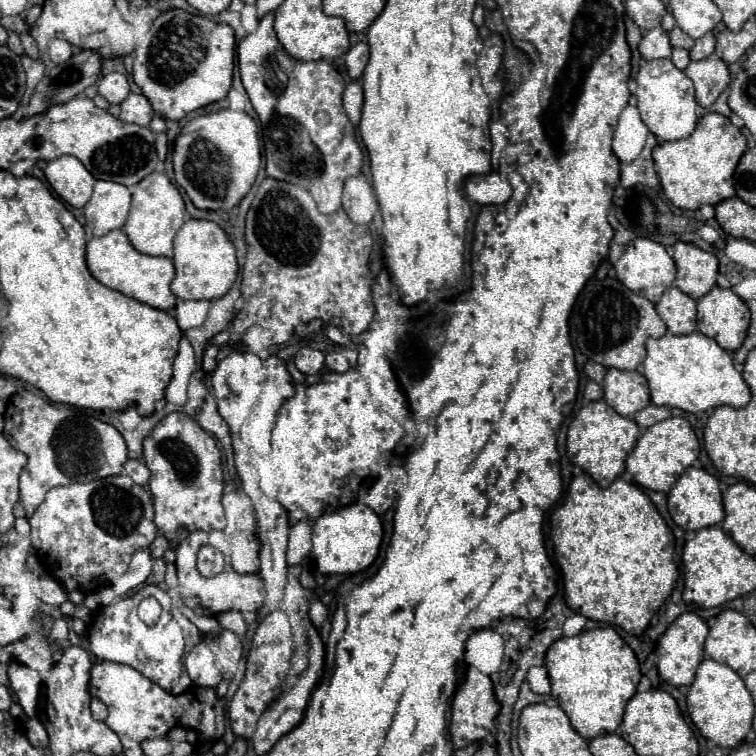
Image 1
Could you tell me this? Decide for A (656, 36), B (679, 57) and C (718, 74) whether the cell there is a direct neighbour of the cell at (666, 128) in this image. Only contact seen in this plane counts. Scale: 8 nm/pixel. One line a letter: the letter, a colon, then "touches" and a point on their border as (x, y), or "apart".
A: touches (654, 59)
B: touches (675, 65)
C: touches (693, 88)

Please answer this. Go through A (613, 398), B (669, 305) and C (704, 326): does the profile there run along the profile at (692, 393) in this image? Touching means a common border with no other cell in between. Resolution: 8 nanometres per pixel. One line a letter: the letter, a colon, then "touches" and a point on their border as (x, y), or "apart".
A: touches (647, 384)
B: touches (681, 333)
C: touches (714, 341)

